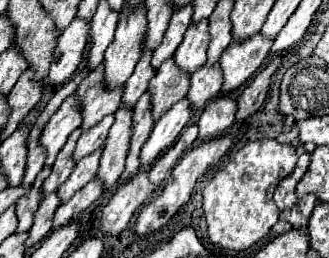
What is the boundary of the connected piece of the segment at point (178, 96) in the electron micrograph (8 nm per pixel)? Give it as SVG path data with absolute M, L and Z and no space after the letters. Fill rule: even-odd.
M166 60L156 76L150 80L148 94L150 94L150 104L152 104L152 118L154 122L174 106L174 102L182 100L190 88L190 76L176 68L174 60Z

